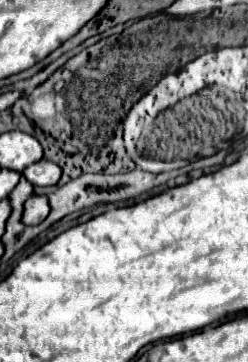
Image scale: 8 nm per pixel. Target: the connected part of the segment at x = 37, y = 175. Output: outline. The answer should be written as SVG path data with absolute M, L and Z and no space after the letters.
M44 158L38 160L36 164L28 166L28 168L22 172L22 176L24 176L32 186L54 186L54 184L58 184L60 174L62 174L60 166L56 166L56 164L50 162L50 160L44 160Z

